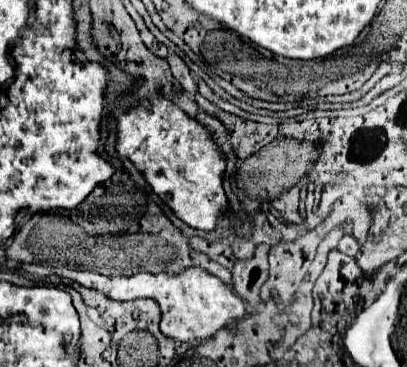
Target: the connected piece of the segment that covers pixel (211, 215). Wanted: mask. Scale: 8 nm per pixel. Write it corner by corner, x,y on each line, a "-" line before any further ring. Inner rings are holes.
156,98
154,102
144,100
130,112
117,111
114,116
118,118
118,144
116,144
118,154
130,158
144,172
154,192
174,210
174,214
182,222
198,230
212,230
216,226
218,216
226,208
226,196
222,188
222,172
226,162
224,162
224,154
212,142
208,130
196,120
188,118
178,106
174,106
166,98

